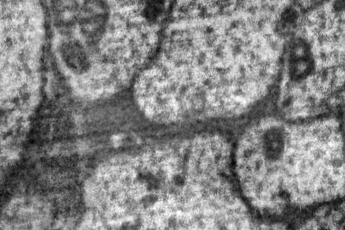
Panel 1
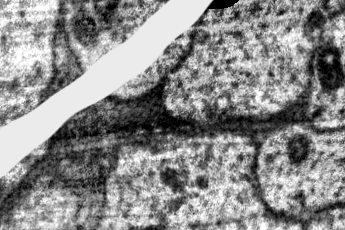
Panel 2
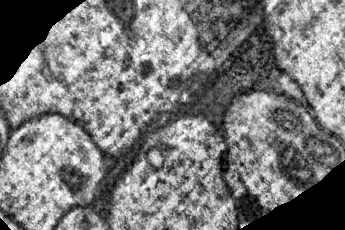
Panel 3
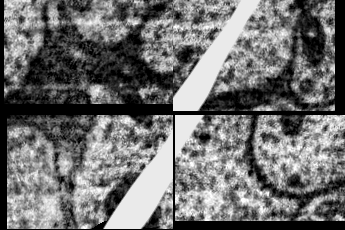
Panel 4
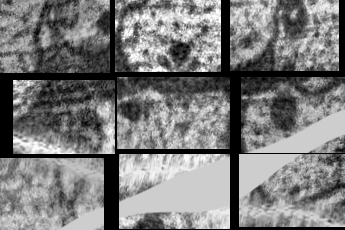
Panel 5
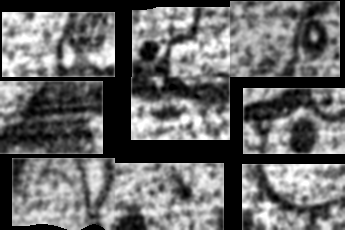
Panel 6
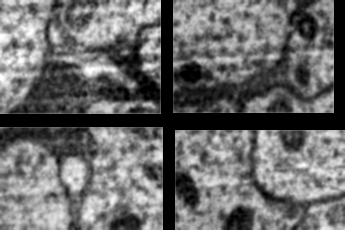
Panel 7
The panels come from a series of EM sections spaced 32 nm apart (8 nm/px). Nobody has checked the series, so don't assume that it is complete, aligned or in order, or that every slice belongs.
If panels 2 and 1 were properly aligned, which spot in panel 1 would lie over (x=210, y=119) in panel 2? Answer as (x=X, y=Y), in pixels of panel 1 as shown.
(x=187, y=119)

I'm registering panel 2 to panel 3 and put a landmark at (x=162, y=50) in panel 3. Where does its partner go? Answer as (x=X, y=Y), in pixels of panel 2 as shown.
(x=146, y=180)

